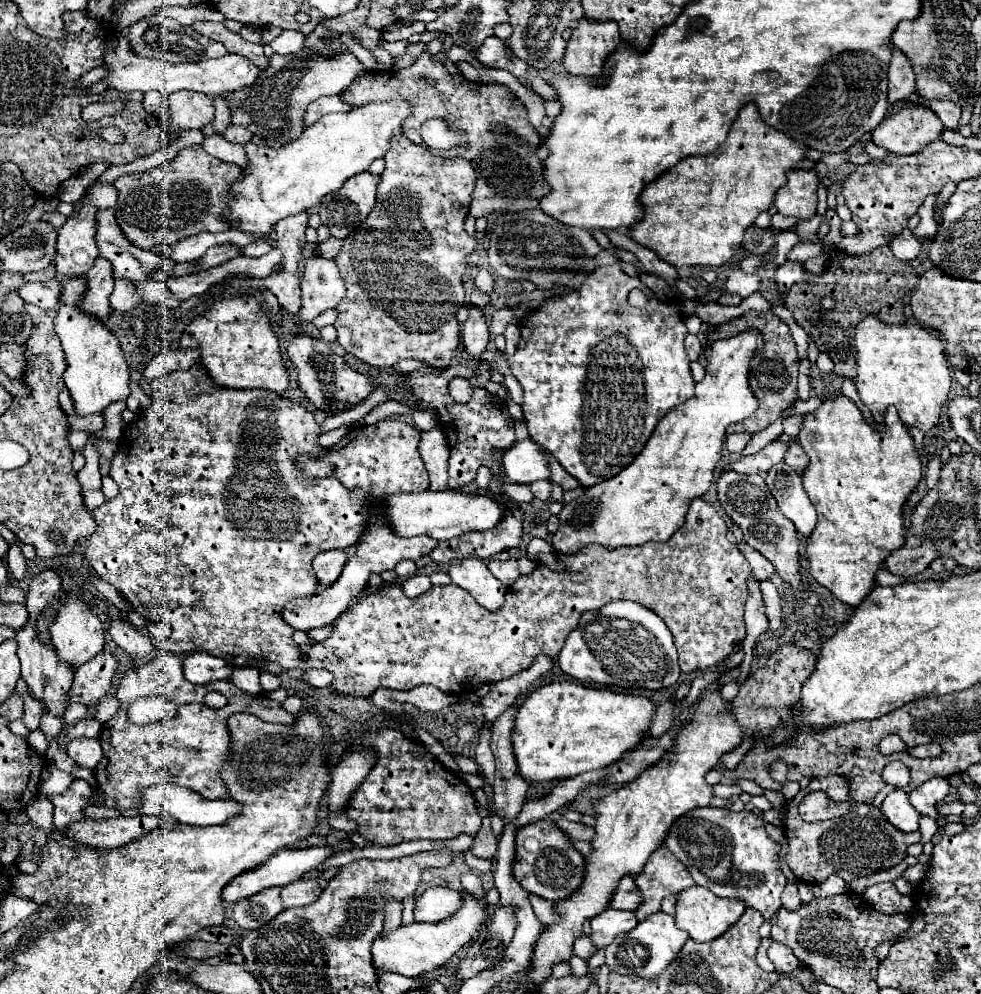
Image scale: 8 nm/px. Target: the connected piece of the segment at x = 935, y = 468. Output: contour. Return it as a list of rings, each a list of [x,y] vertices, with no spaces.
[[[935,456],[929,466],[927,466],[927,472],[925,472],[925,482],[929,488],[935,488],[937,482],[939,482],[939,476],[941,476],[941,464],[939,464],[939,456]]]

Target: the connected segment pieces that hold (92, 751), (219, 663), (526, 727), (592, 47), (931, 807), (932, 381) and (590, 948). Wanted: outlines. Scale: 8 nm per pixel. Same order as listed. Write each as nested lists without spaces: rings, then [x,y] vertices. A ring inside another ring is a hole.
[[[77,738],[67,744],[67,754],[83,768],[95,768],[103,756],[97,738]]]
[[[191,654],[183,660],[183,674],[191,684],[209,684],[215,680],[227,680],[231,666],[211,654]]]
[[[575,682],[545,684],[517,708],[511,736],[519,772],[527,782],[547,782],[605,768],[649,734],[653,712],[655,704],[645,696],[617,694]]]
[[[581,18],[567,42],[563,68],[573,76],[601,76],[605,58],[615,52],[619,44],[621,36],[613,20],[595,24]]]
[[[931,778],[925,784],[921,784],[919,788],[909,792],[909,800],[915,808],[919,808],[919,812],[923,812],[923,816],[937,816],[937,804],[941,804],[945,800],[945,796],[949,794],[949,782],[945,778]]]
[[[867,316],[855,330],[855,348],[855,386],[875,422],[881,424],[885,410],[895,406],[907,428],[917,426],[923,434],[927,434],[939,422],[941,408],[949,400],[951,390],[951,374],[943,352],[943,342],[929,334],[921,324],[887,326],[875,316]]]
[[[582,935],[574,942],[574,953],[588,961],[596,952],[596,947],[586,935]]]

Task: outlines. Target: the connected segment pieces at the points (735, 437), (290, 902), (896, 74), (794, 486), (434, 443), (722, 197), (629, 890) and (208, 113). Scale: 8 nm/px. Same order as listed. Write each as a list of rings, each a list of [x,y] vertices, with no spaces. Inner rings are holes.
[[[743,432],[743,434],[727,434],[727,438],[725,438],[727,450],[733,452],[733,454],[741,452],[741,450],[745,448],[745,444],[749,442],[749,438],[751,438],[751,436],[749,436],[747,432]]]
[[[295,880],[287,886],[283,886],[281,900],[283,900],[285,908],[307,906],[307,904],[313,904],[319,898],[321,890],[323,888],[315,880]]]
[[[893,48],[893,60],[889,66],[889,102],[909,100],[911,94],[915,94],[915,72],[907,56]]]
[[[781,462],[767,472],[765,482],[775,496],[779,510],[795,524],[801,536],[809,538],[817,524],[817,514],[807,492],[803,490],[801,476],[793,468],[787,468],[785,462]]]
[[[439,426],[421,432],[419,440],[419,454],[425,462],[427,474],[429,474],[429,490],[441,492],[447,488],[447,458],[449,458],[449,446],[445,440],[445,434]]]
[[[745,104],[735,124],[731,126],[727,140],[721,144],[719,152],[707,154],[707,156],[683,158],[675,168],[671,168],[651,184],[647,184],[647,188],[639,194],[639,202],[643,204],[643,220],[631,226],[627,236],[637,244],[653,250],[657,258],[677,268],[723,266],[739,250],[743,234],[753,224],[757,214],[763,210],[769,210],[769,206],[773,204],[775,192],[785,184],[787,170],[791,170],[793,164],[805,160],[805,152],[807,148],[803,144],[767,126],[761,120],[755,104]]]
[[[623,876],[609,906],[617,908],[617,910],[631,910],[633,912],[635,906],[639,906],[641,902],[643,902],[643,898],[641,898],[641,892],[639,892],[635,880],[631,876]]]
[[[173,92],[165,96],[167,100],[167,118],[171,132],[183,132],[191,128],[203,128],[213,120],[213,100],[201,92]]]

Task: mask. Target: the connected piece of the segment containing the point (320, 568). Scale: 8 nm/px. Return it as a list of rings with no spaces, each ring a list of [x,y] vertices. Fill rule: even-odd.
[[[327,550],[317,554],[313,558],[313,570],[317,580],[325,586],[331,586],[339,578],[339,572],[343,572],[345,562],[347,562],[345,550]]]

